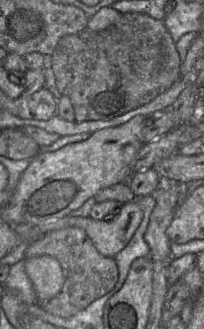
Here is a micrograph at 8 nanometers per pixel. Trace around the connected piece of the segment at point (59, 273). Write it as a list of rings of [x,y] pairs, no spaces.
[[[50,255],[27,259],[25,270],[28,271],[39,302],[47,302],[57,296],[65,282],[65,274],[59,261]]]

